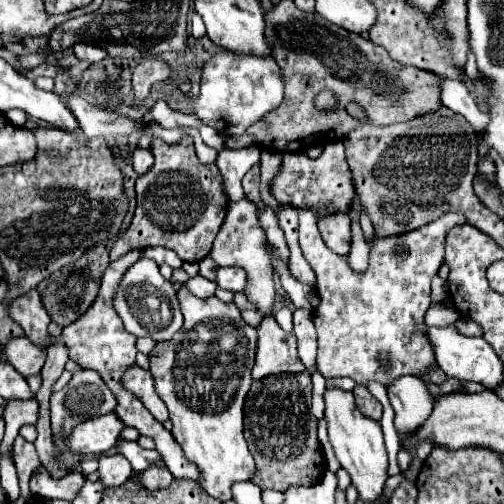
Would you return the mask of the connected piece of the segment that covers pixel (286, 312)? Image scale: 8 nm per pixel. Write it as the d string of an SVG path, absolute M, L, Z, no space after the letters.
M280 309L274 313L274 319L278 321L278 325L284 329L284 331L292 331L292 311L290 309Z

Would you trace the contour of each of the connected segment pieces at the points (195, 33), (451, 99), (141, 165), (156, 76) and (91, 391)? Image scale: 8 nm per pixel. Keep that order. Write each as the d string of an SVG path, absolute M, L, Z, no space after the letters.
M196 12L192 13L191 25L192 25L191 35L194 38L197 39L206 34L206 28L205 28L204 21L202 20L201 16Z
M440 75L438 77L438 87L440 87L442 105L446 105L448 109L452 109L454 113L464 115L474 131L486 131L490 117L484 115L476 107L474 99L468 95L464 83L460 83L458 79L444 79L444 75Z
M136 147L134 149L134 159L132 159L132 165L134 165L134 171L138 175L146 173L152 165L154 165L154 155L152 155L152 149L142 149L142 147Z
M146 59L140 61L132 73L132 87L138 101L144 101L150 95L150 87L156 81L164 81L170 77L172 67L162 59Z
M78 369L72 375L70 383L62 391L52 395L50 405L52 405L52 433L58 437L62 431L70 431L74 425L86 421L88 417L94 417L94 413L104 415L104 413L114 411L116 409L116 397L108 389L104 379L100 379L98 371Z

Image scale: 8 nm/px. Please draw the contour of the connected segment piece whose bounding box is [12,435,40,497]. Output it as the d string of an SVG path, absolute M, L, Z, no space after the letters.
M20 435L14 441L12 455L14 455L14 465L16 465L16 471L18 471L18 479L20 479L20 495L28 497L28 495L32 495L28 483L30 483L32 473L40 465L40 459L36 455L34 445L28 443L28 441L24 441Z

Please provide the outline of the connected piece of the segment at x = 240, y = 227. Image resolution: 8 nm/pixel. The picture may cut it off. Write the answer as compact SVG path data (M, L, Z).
M242 199L228 207L226 219L214 239L210 257L220 267L242 267L246 271L248 283L246 283L244 295L262 313L262 317L268 317L268 315L272 315L272 309L274 309L274 279L272 279L274 271L270 265L270 257L264 249L264 243L266 243L266 235L260 229L260 223L256 217L256 205L248 199Z

